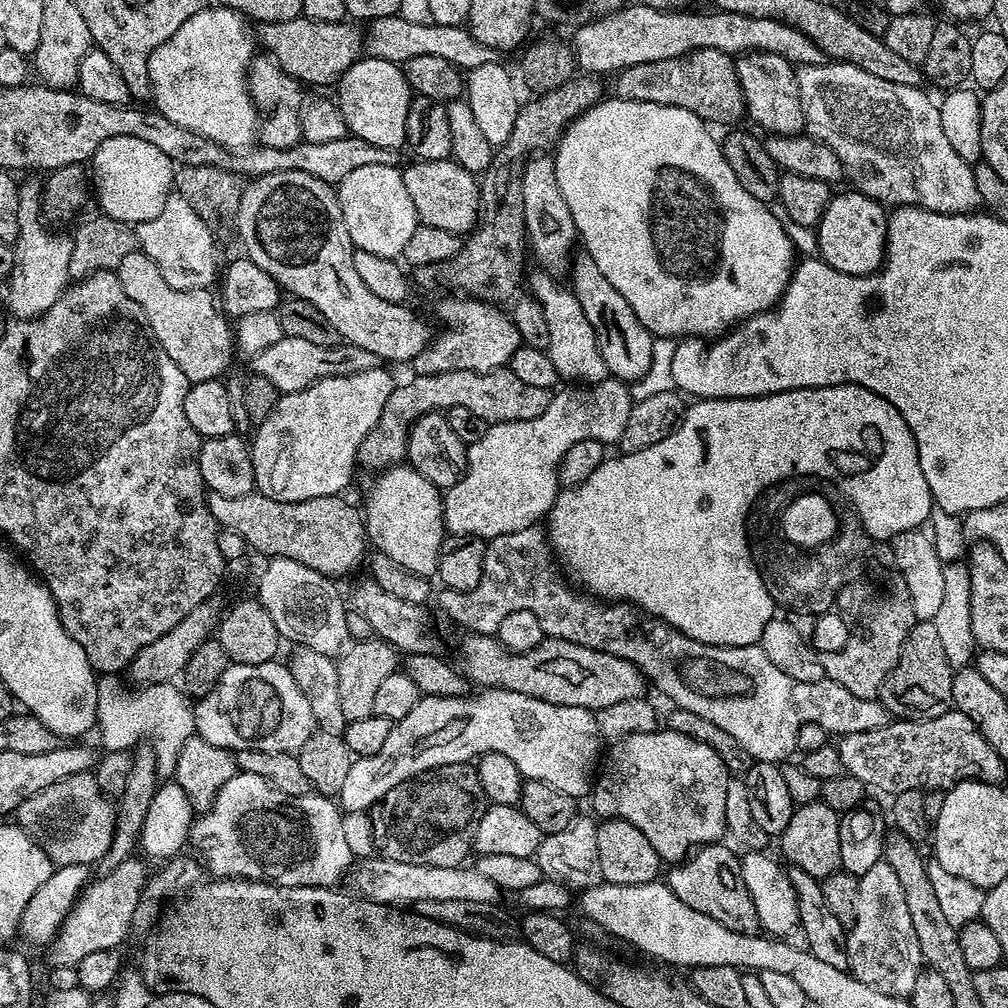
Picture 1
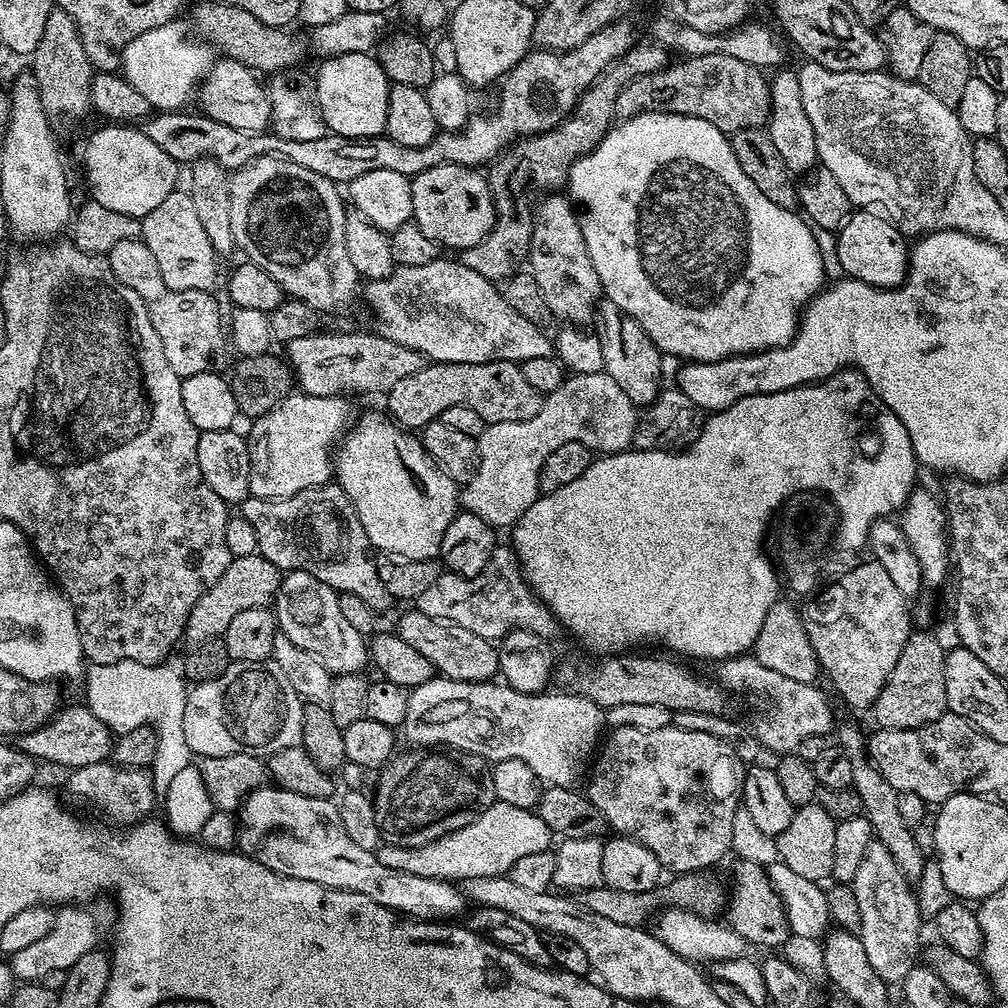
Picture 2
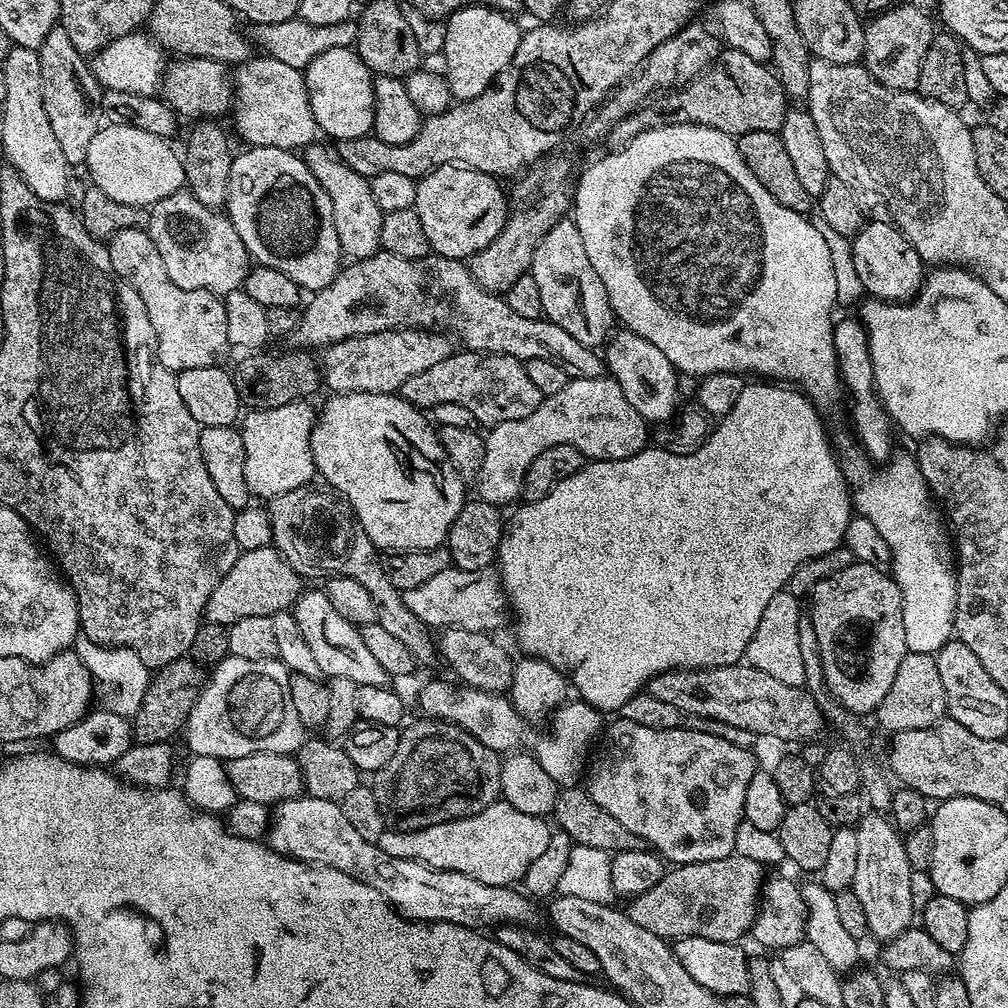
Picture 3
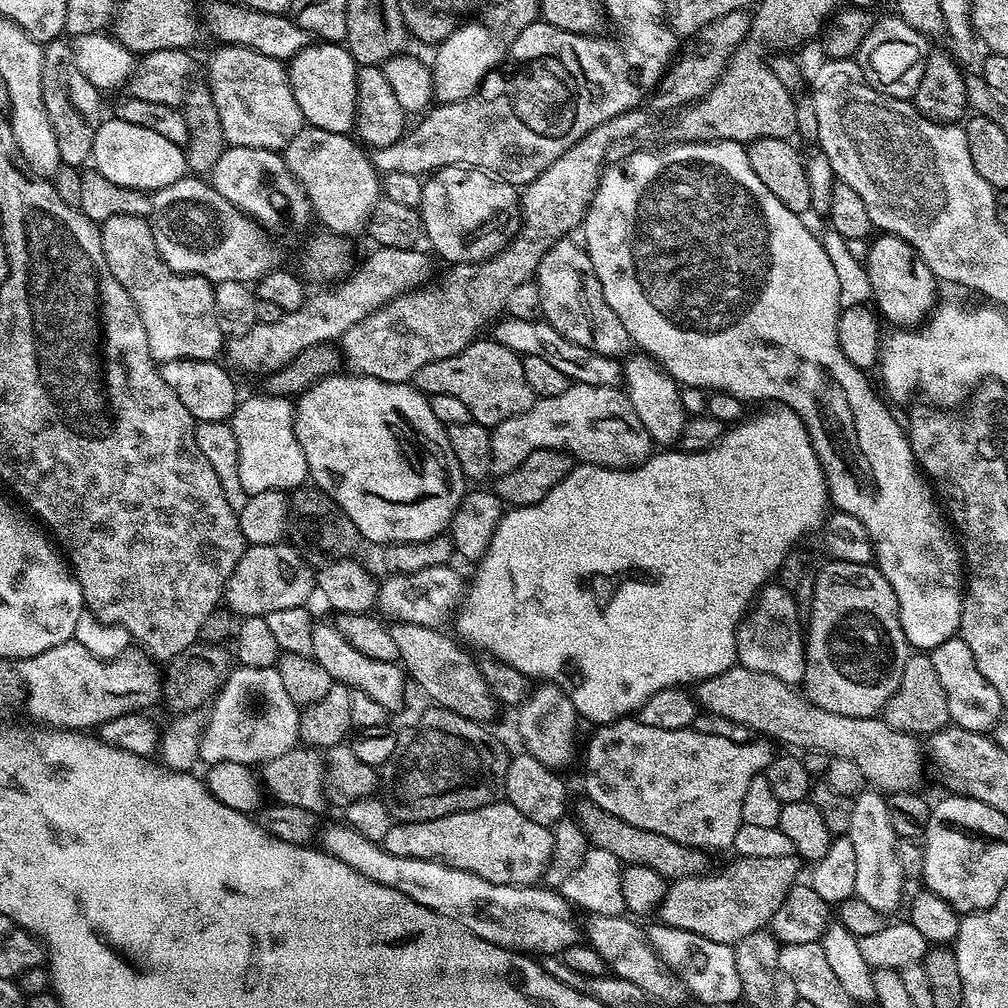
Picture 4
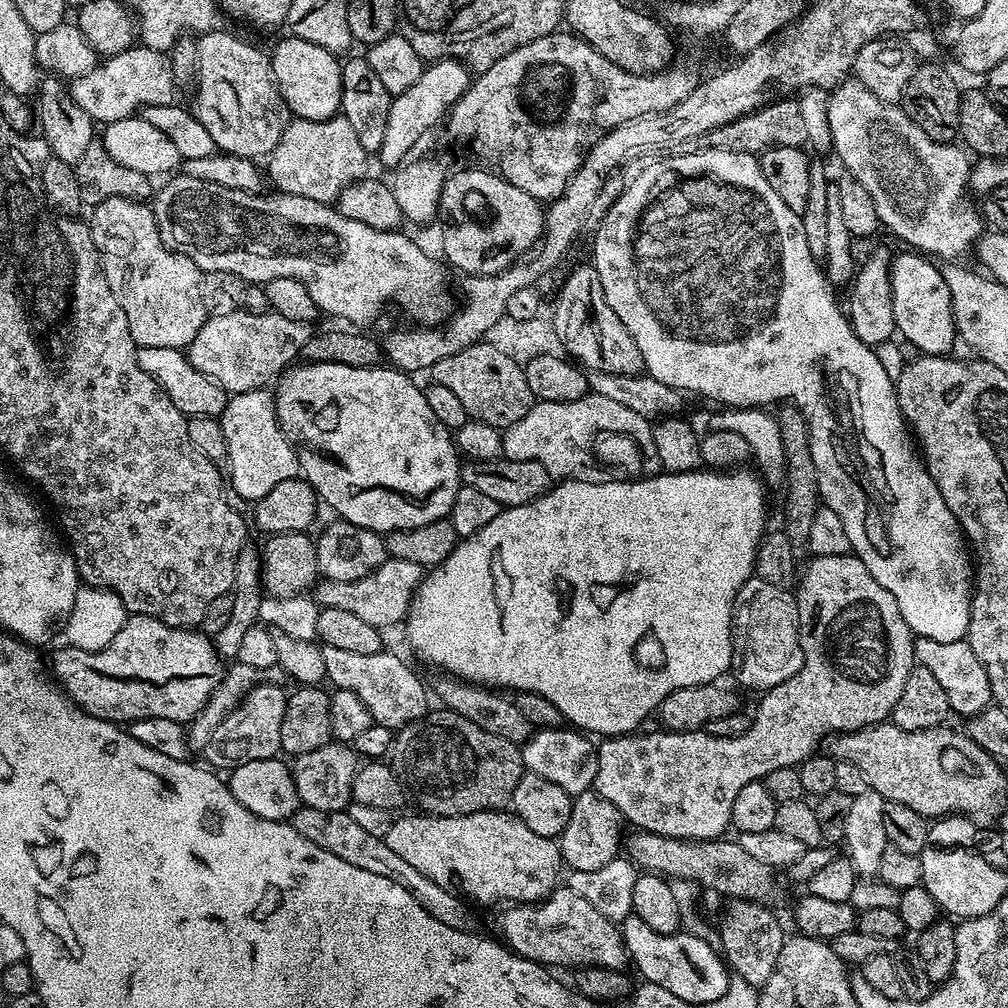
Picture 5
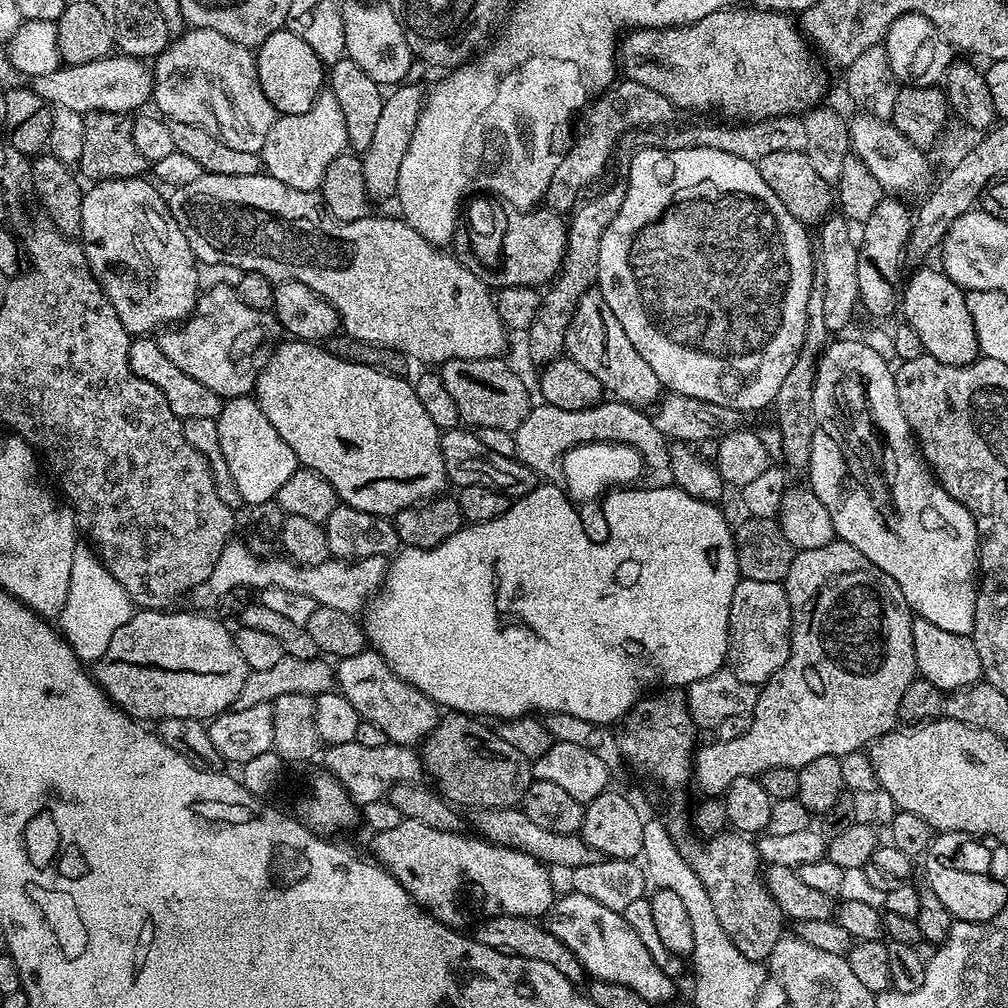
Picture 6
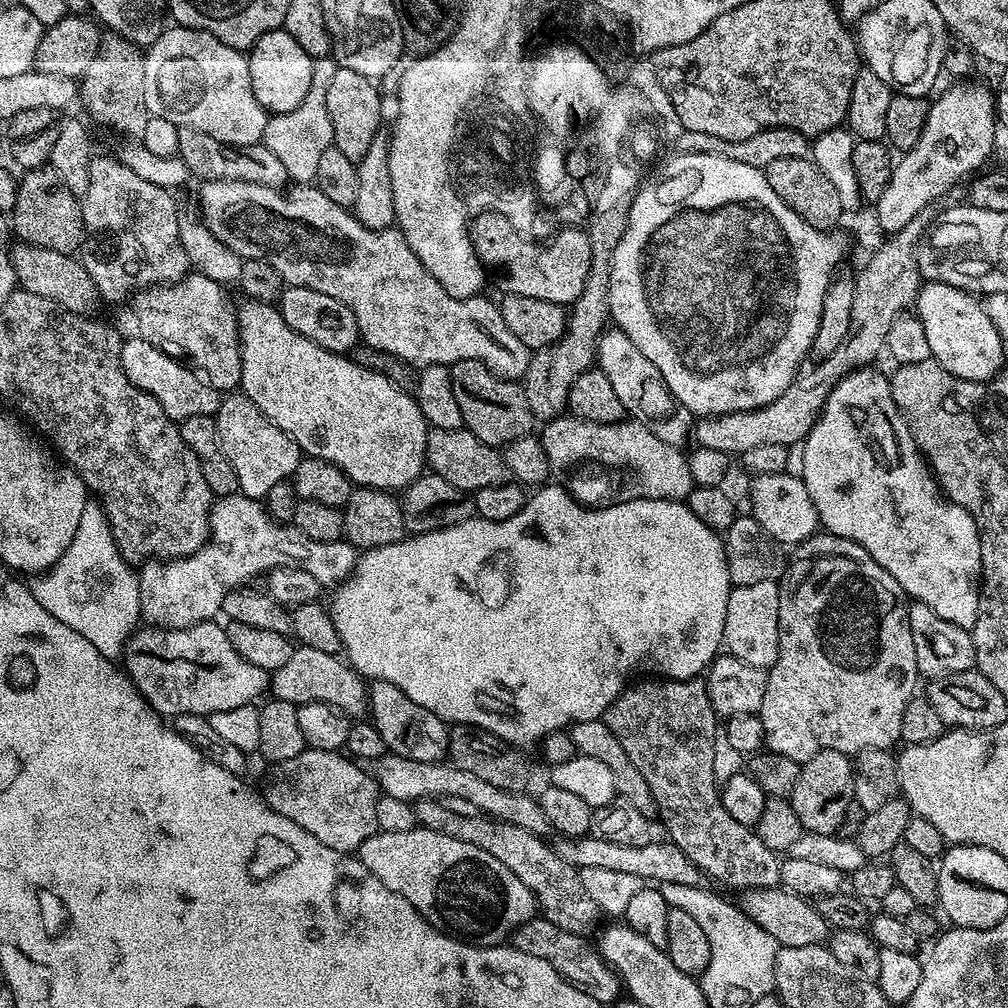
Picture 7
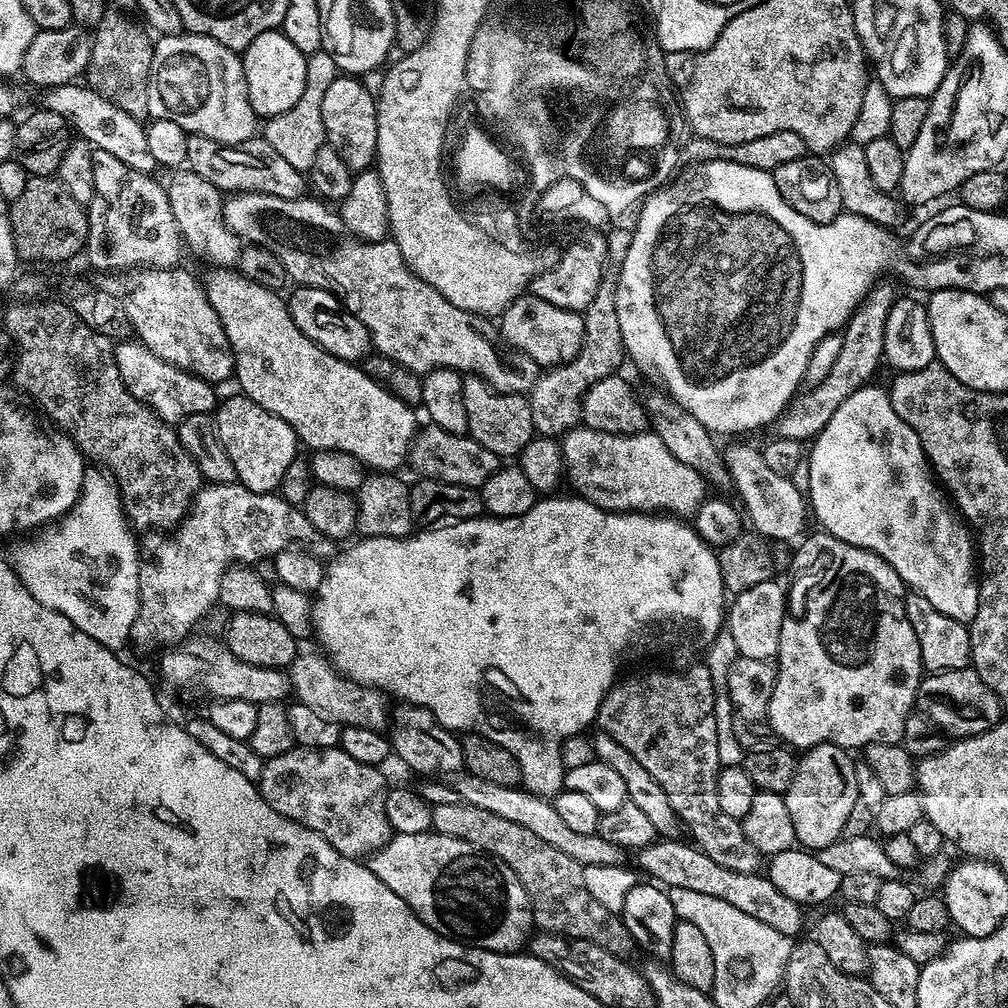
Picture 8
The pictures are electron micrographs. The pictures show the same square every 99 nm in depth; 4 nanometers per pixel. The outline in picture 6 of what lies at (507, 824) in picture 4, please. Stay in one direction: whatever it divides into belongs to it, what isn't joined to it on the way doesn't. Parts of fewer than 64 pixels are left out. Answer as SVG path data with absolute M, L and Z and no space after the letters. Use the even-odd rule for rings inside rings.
M401 819L394 830L382 830L371 837L372 848L376 851L374 860L412 895L424 911L449 928L460 930L465 927L463 924L472 926L481 920L489 920L491 916L547 917L554 903L553 873L549 865L517 848L495 844L472 834L464 835L463 831L434 830L430 826L422 826L422 822L417 820Z

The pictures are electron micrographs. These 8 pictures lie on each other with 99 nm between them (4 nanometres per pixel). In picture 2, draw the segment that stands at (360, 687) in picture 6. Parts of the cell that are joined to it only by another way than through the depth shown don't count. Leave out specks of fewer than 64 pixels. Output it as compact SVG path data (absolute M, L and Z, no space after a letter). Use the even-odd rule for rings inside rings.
M287 573L281 579L280 589L276 591L274 611L276 626L282 635L290 638L294 646L302 646L302 650L314 654L314 658L318 658L318 662L322 662L322 666L326 666L333 677L345 676L351 672L360 674L365 671L364 667L369 667L366 637L354 630L350 622L346 622L338 593L326 586L326 582L318 582L314 574Z

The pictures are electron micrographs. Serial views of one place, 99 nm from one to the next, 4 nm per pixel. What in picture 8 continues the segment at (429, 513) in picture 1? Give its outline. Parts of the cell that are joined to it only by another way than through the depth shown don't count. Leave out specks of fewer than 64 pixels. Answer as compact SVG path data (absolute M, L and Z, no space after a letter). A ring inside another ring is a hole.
M216 266L211 269L213 271L208 277L203 277L202 287L204 296L210 302L210 306L214 306L214 314L218 314L218 322L222 322L222 330L226 334L226 338L232 347L232 353L236 359L236 370L234 373L235 383L240 383L239 391L245 396L249 396L254 402L258 402L258 406L262 406L262 410L270 410L270 414L274 414L278 418L282 418L282 422L286 422L296 431L299 443L308 447L308 450L321 452L322 450L342 450L348 454L354 454L356 458L361 460L365 469L379 470L382 472L392 472L401 463L405 463L408 448L412 444L412 438L418 431L418 423L416 424L416 416L409 405L404 404L394 393L388 391L387 388L378 386L378 382L374 382L367 374L364 373L363 367L357 366L355 363L347 360L339 360L334 354L330 354L326 350L322 350L310 338L306 338L306 334L302 334L302 330L298 330L298 326L294 326L294 318L290 318L290 310L286 303L285 297L279 291L262 286L258 282L254 282L250 278L246 278L239 270L232 266Z

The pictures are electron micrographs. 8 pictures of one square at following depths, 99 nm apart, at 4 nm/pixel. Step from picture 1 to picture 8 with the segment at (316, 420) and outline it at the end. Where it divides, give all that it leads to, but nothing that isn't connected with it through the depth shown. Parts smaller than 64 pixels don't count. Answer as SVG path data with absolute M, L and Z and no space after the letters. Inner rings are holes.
M243 394L228 396L219 401L215 409L216 433L230 458L234 462L236 479L255 492L276 492L282 482L283 474L298 455L298 437L282 418L262 410Z

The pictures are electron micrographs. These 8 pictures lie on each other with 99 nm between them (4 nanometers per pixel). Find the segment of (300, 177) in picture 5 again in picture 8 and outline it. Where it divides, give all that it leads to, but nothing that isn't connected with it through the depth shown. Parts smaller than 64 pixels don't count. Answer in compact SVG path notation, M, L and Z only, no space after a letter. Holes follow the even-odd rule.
M323 50L313 52L308 56L306 62L306 90L302 90L302 98L286 110L286 114L267 117L262 124L262 138L274 146L274 151L281 158L286 158L290 166L306 170L310 162L314 162L314 154L325 147L324 127L322 126L322 98L326 95L326 90L330 82L334 82L338 75L338 69L334 58L329 52Z

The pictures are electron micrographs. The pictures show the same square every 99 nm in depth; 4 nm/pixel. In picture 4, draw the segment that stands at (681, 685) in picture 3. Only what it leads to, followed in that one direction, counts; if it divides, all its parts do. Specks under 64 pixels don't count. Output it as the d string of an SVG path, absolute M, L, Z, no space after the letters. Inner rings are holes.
M733 666L714 678L701 680L695 685L694 695L703 711L742 722L742 726L769 741L781 740L792 750L825 752L829 758L850 758L850 762L861 768L865 781L881 793L910 792L921 787L920 775L924 772L926 756L917 737L894 730L882 718L830 714L811 704L793 685L774 678L774 674Z

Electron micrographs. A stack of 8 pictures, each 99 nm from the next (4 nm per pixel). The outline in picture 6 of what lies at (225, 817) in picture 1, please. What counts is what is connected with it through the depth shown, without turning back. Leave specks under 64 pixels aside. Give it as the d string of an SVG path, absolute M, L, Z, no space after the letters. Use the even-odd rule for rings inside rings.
M565 891L564 897L557 899L553 903L552 908L548 911L546 917L546 927L550 934L554 934L554 938L558 942L562 942L562 946L566 946L574 954L574 958L578 958L581 969L585 973L592 975L593 981L604 980L607 984L621 984L622 986L630 986L630 990L634 990L634 994L642 994L642 998L648 1000L649 1005L656 1006L659 1000L668 1000L675 994L676 988L673 977L666 975L658 966L658 962L654 962L654 958L650 954L650 950L646 950L646 946L642 946L642 938L638 938L638 934L634 934L634 930L626 922L626 918L621 913L610 910L610 906L602 906L602 902L594 902L594 898L586 898L586 894Z

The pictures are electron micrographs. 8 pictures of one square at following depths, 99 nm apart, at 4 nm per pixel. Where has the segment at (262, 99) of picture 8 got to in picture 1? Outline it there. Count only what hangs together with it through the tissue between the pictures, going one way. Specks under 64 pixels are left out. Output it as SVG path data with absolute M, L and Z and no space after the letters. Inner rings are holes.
M365 55L340 75L338 107L349 133L374 146L403 149L406 144L406 114L410 114L414 91L401 65Z

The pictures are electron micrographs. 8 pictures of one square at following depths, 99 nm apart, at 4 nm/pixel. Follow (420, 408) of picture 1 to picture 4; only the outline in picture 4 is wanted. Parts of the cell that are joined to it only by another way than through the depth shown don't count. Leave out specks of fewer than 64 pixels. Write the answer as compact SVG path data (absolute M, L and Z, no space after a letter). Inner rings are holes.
M494 338L475 340L466 350L454 354L454 358L442 358L422 366L414 378L414 386L427 397L450 394L459 398L466 410L470 410L473 421L485 426L495 426L506 422L506 418L526 414L538 399L530 390L530 382L526 382L521 357Z

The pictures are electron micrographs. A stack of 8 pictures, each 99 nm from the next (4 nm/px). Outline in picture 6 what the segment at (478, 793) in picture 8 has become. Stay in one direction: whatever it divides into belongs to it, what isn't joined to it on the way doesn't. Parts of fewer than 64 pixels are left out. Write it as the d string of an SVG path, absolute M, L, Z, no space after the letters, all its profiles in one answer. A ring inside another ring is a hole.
M355 740L345 744L329 744L323 749L323 767L344 787L350 799L363 806L387 797L394 784L411 784L422 776L422 761L415 747L386 743L382 746L362 746Z

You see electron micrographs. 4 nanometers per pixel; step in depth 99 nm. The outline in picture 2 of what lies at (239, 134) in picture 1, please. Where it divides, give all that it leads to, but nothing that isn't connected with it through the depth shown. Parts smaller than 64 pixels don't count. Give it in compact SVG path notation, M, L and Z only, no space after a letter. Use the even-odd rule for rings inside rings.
M169 22L154 30L146 30L146 34L138 34L138 38L131 40L118 56L124 67L124 79L146 98L148 105L160 112L183 109L191 96L193 99L198 85L214 63L213 49L207 43L191 40L178 25Z

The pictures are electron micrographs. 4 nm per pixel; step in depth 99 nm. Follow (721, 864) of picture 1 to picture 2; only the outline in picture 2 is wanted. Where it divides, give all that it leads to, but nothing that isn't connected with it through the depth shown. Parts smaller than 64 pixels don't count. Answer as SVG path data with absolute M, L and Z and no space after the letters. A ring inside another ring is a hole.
M737 859L735 863L732 876L736 879L736 889L733 890L732 897L727 897L726 900L727 926L737 932L748 946L757 944L760 948L780 950L790 935L788 909L780 901L780 895L772 889L765 865L742 859Z

